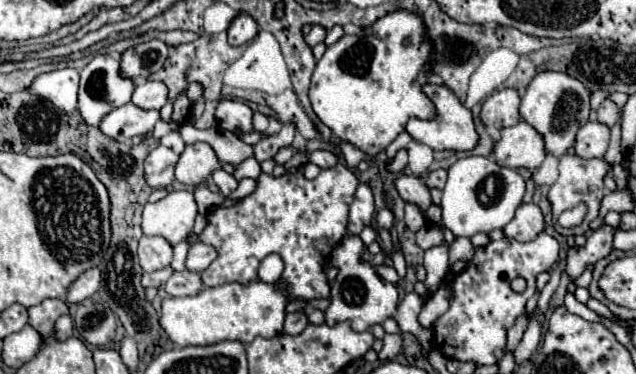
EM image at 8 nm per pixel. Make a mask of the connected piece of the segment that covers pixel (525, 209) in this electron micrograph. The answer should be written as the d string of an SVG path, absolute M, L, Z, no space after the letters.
M535 203L519 205L513 221L505 225L505 235L517 241L533 241L545 229L545 217Z

